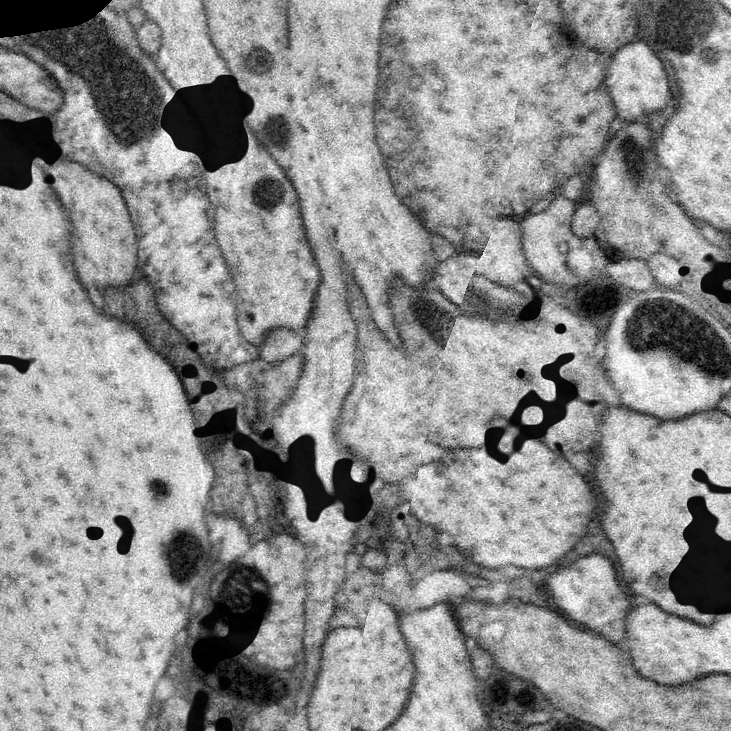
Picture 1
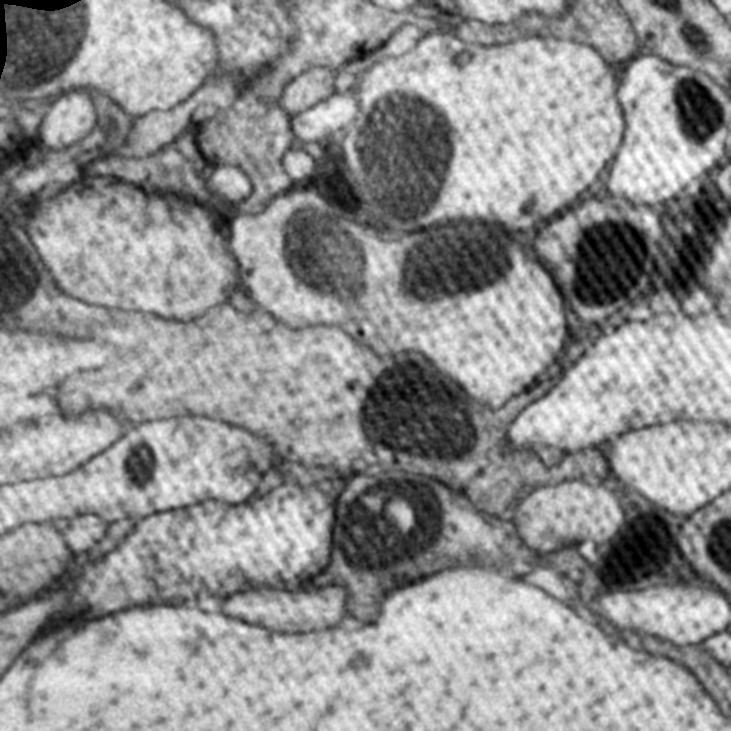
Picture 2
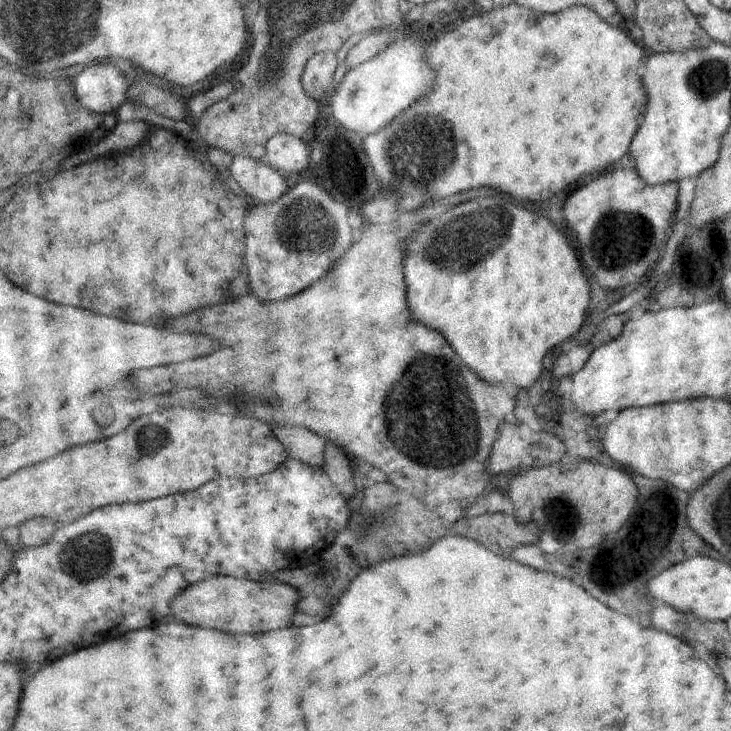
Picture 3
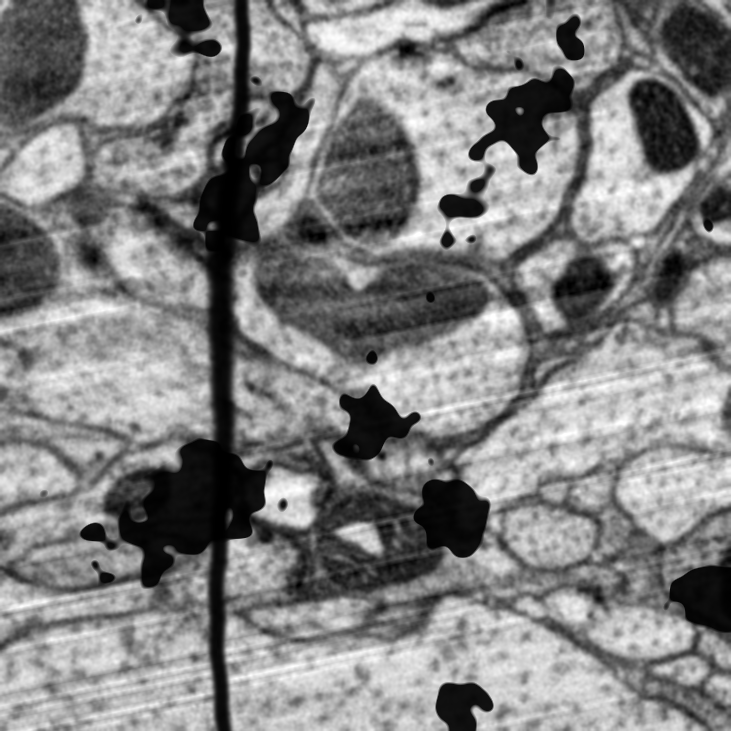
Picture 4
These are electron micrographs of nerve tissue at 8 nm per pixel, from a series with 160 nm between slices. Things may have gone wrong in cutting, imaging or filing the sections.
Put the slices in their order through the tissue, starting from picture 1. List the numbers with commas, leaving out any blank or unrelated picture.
1, 3, 2, 4

